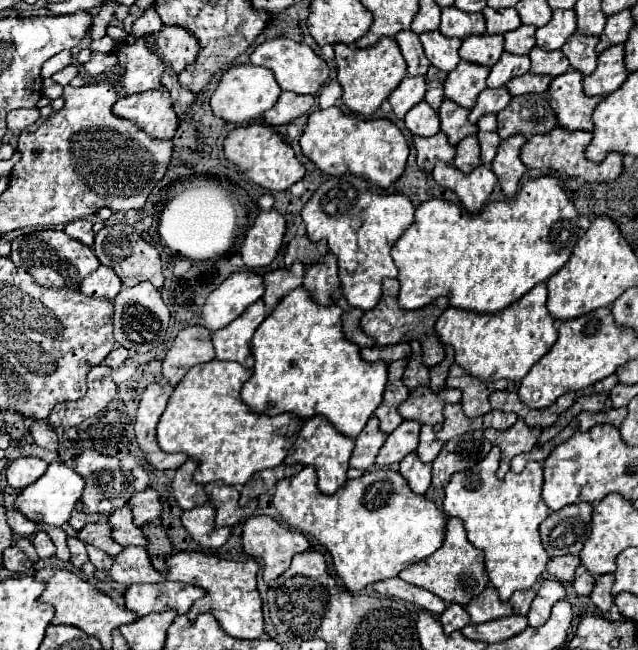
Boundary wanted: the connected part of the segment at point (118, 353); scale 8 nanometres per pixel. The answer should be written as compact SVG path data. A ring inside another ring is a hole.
M117 346L117 348L105 358L105 364L115 370L115 368L119 368L119 366L125 362L125 358L127 358L127 350L125 350L123 346Z

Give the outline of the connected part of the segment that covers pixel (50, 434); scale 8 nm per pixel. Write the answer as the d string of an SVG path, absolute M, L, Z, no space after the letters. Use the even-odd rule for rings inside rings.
M37 420L31 424L31 436L33 440L41 446L41 448L47 448L47 450L55 450L57 448L57 434L51 426L47 424L39 424Z

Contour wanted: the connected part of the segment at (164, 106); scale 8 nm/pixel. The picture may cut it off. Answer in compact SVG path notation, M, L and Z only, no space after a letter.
M167 88L123 96L117 100L113 110L121 118L137 122L137 126L141 126L141 130L149 136L161 140L173 138L179 126L179 118L173 110L173 100Z

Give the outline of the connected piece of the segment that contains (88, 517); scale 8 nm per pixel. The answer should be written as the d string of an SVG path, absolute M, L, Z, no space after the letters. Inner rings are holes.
M81 502L75 506L75 510L73 510L73 514L71 514L71 520L69 520L69 524L75 528L75 530L81 530L85 524L89 524L89 522L103 522L103 520L107 520L103 514L85 514L83 512L83 506L81 506Z

